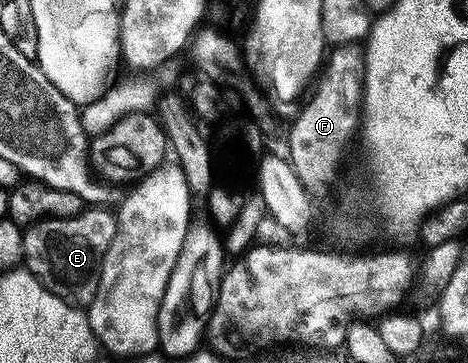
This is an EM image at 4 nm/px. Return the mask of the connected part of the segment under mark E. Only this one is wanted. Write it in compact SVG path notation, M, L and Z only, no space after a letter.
M86 208L71 218L43 216L25 227L22 236L25 269L71 306L89 307L98 291L102 261L118 231L118 219L108 211Z

